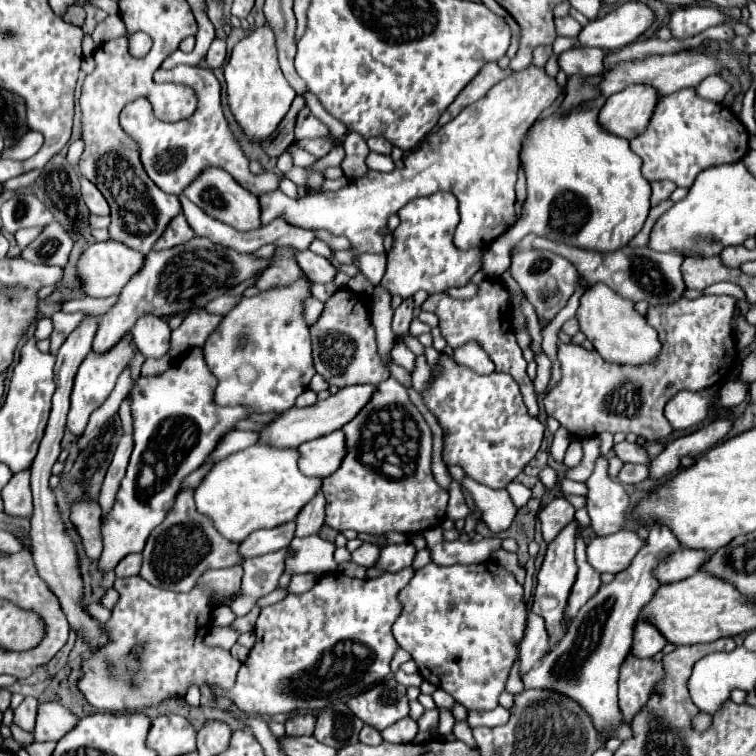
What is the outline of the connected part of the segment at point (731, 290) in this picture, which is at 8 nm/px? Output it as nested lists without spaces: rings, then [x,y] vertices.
[[[718,282],[718,284],[712,284],[710,288],[704,290],[704,294],[726,294],[726,296],[734,296],[738,302],[740,300],[746,300],[746,294],[742,294],[742,288],[734,282]]]

